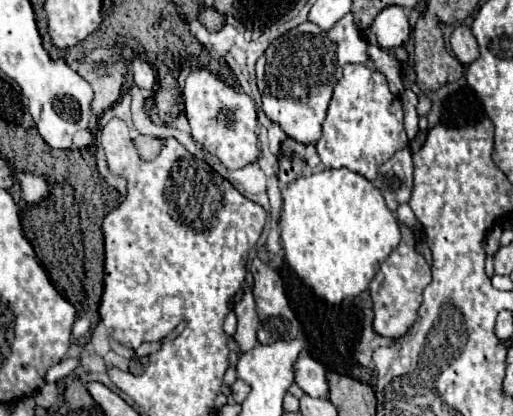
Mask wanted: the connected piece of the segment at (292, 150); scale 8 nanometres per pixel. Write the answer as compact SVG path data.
M288 138L282 144L282 158L280 158L280 168L278 168L278 178L280 182L292 182L296 176L304 172L304 152L306 146Z

